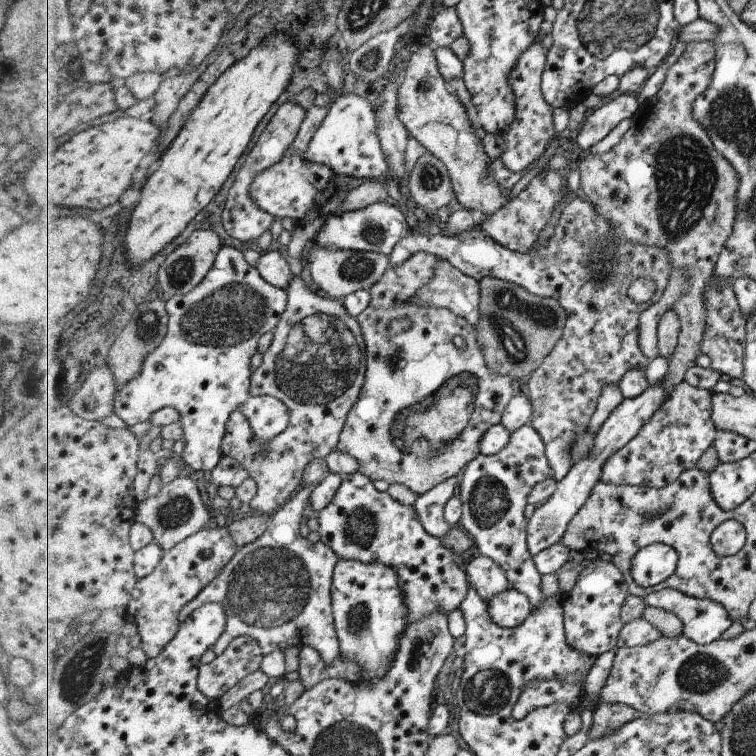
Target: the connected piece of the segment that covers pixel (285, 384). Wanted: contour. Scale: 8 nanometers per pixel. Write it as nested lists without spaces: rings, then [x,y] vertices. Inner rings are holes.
[[[293,276],[287,290],[288,309],[280,316],[270,347],[264,352],[263,364],[252,373],[250,391],[251,396],[270,395],[285,402],[291,414],[289,426],[273,438],[267,448],[261,448],[261,444],[254,439],[255,434],[247,416],[243,410],[237,409],[229,419],[222,446],[223,454],[238,460],[249,472],[249,477],[257,482],[258,492],[249,505],[263,515],[278,511],[293,498],[293,492],[301,488],[303,472],[311,460],[328,457],[337,449],[352,406],[359,400],[364,388],[368,368],[367,345],[361,323],[349,314],[340,299],[322,298],[318,292],[307,288],[300,276]]]

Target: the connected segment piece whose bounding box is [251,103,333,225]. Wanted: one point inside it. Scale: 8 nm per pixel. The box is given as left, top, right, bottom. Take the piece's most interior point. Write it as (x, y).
(288, 189)

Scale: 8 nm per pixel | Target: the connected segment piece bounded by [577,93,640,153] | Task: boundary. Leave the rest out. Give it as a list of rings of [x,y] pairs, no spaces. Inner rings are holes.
[[[618,93],[610,102],[594,110],[580,125],[578,146],[583,152],[589,153],[593,146],[607,138],[621,122],[627,119],[634,120],[639,110],[640,102],[637,96]]]

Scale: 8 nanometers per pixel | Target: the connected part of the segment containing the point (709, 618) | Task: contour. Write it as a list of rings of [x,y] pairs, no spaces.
[[[666,588],[644,597],[647,606],[653,606],[673,612],[683,622],[684,634],[697,644],[711,644],[719,640],[727,628],[733,624],[733,618],[723,604],[683,594],[675,588]]]

